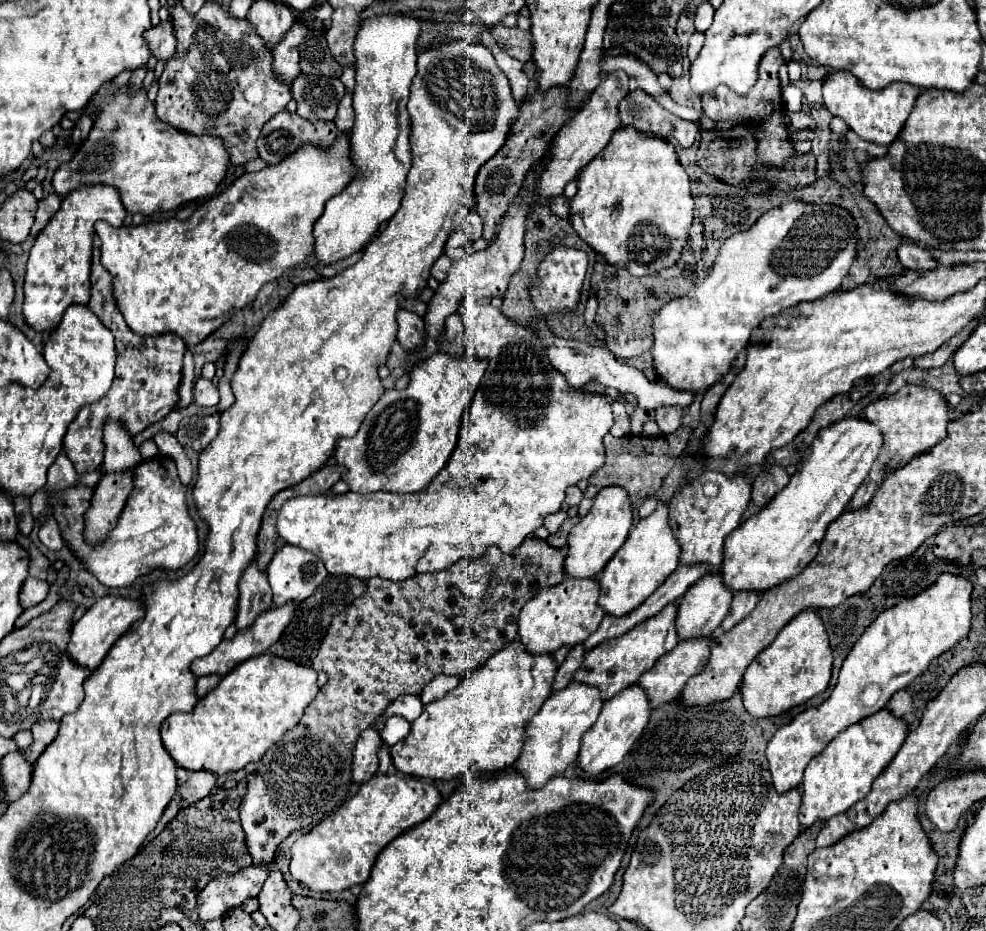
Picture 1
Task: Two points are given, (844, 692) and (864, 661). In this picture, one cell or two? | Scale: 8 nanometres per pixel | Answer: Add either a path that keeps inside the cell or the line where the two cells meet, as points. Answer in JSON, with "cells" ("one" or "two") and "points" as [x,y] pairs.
{"cells":"one","points":[[855,679]]}

